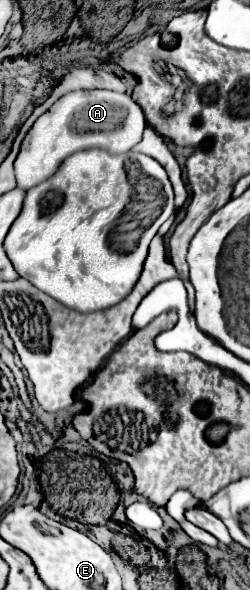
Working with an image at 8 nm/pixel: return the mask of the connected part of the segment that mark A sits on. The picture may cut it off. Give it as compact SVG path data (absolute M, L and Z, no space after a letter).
M78 90L78 92L70 92L66 96L62 96L48 112L44 112L34 126L30 128L30 132L26 134L20 154L16 158L16 180L18 186L24 190L34 188L36 184L48 180L50 176L56 174L56 170L62 166L62 162L78 152L78 150L88 150L88 148L102 148L108 150L110 154L124 154L128 150L132 150L138 144L138 132L144 132L146 128L146 120L142 114L142 108L128 96L128 94L118 94L118 92L110 92L110 90Z

